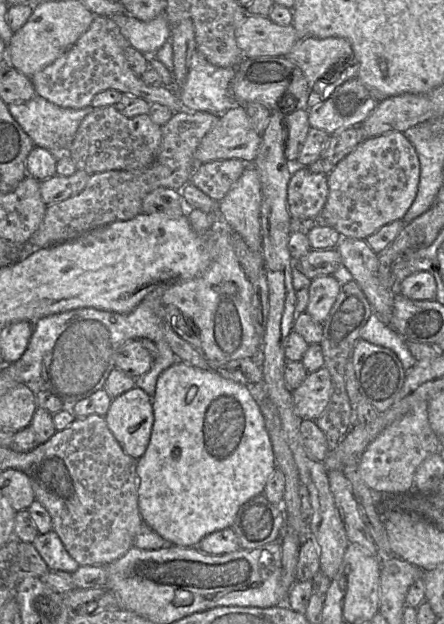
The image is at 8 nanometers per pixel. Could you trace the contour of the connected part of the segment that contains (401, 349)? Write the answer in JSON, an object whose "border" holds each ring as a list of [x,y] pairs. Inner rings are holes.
{"border":[[[372,314],[361,329],[360,339],[393,351],[401,361],[406,373],[417,363],[407,347],[406,341],[376,314]]]}

